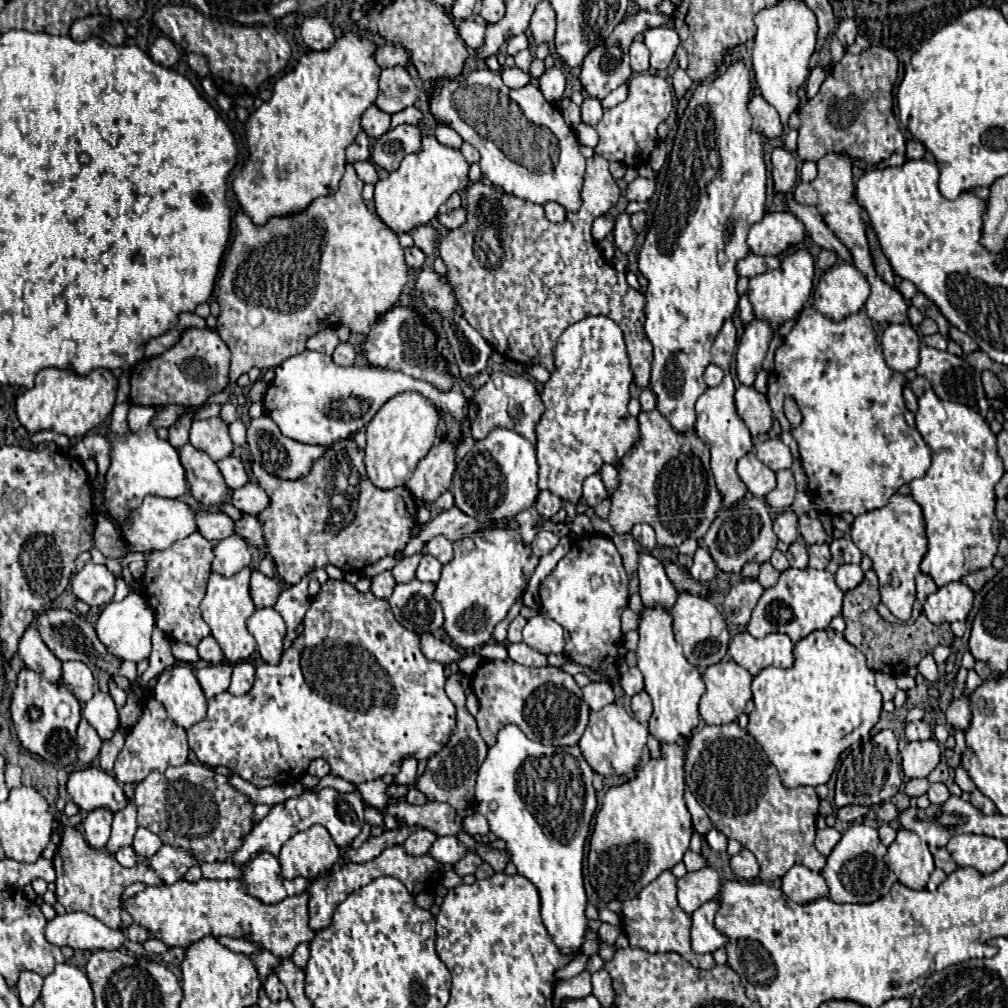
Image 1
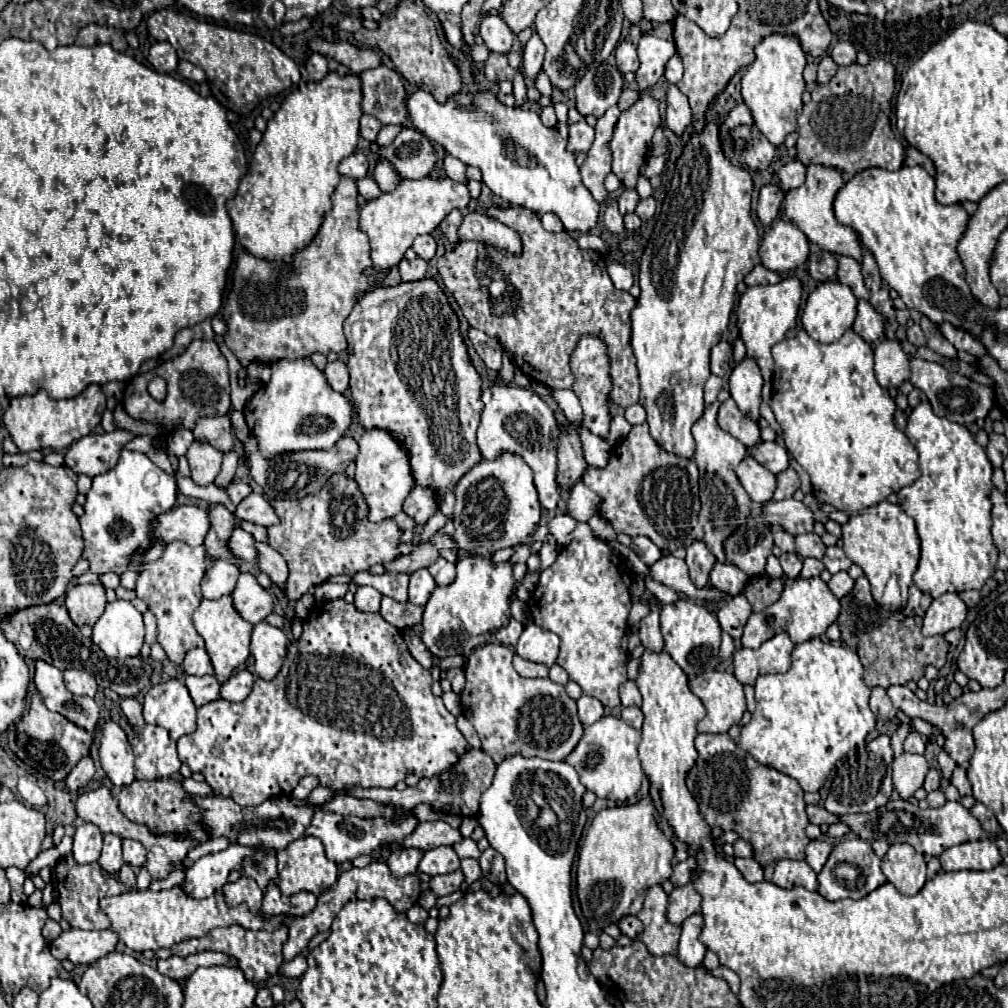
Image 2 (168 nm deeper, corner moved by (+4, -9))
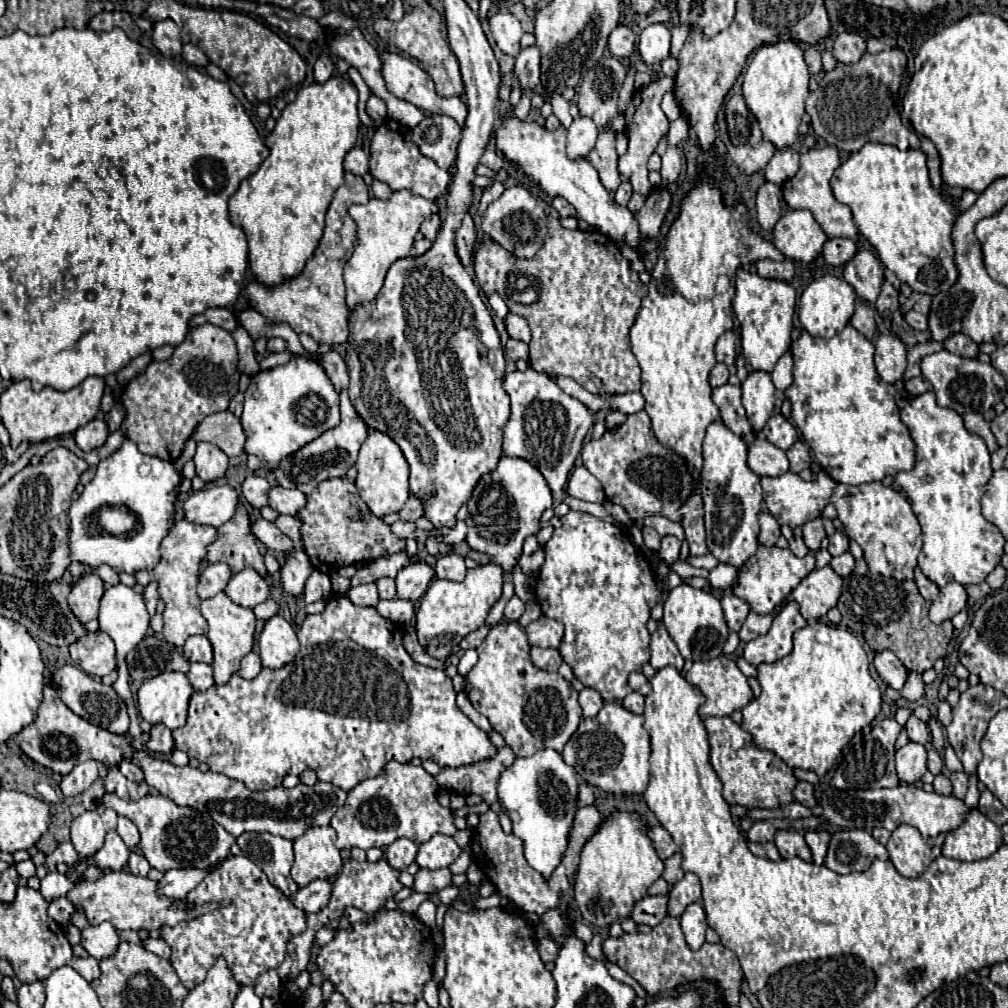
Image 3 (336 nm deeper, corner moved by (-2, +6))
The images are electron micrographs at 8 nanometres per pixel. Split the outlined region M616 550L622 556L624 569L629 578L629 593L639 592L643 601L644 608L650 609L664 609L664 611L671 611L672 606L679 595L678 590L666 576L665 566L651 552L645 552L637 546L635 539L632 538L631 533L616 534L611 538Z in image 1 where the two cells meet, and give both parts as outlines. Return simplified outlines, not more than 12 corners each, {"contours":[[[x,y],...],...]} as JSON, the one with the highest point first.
{"contours":[[[631,533],[611,538],[622,556],[629,593],[639,592],[639,546]],[[639,550],[644,608],[671,611],[679,592],[664,564]]]}

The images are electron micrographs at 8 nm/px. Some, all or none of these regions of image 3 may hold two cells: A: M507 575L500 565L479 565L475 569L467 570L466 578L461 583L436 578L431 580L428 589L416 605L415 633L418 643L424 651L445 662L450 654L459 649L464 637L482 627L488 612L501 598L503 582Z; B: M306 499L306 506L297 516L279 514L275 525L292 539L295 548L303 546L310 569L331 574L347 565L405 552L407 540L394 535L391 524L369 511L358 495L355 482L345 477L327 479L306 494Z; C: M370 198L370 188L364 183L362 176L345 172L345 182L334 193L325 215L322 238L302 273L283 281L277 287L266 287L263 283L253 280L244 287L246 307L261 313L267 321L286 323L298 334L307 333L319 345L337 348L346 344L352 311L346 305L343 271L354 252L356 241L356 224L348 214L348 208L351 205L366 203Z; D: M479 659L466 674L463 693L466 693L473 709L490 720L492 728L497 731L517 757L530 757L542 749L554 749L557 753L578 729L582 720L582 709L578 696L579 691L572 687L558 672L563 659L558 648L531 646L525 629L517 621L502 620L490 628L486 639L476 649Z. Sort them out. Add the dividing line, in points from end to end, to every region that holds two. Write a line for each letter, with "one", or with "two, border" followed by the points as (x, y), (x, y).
A: one
B: two, border (297, 515), (302, 521), (299, 529), (300, 542), (302, 544)
C: one
D: two, border (531, 646), (529, 653), (531, 662), (544, 670), (556, 672)

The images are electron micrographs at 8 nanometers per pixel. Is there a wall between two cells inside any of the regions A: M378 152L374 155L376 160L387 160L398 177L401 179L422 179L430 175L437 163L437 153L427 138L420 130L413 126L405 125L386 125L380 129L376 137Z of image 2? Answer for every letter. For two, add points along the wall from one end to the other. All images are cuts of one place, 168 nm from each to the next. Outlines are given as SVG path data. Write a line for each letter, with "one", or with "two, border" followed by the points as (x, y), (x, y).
A: two, border (405, 127), (390, 143), (379, 146)

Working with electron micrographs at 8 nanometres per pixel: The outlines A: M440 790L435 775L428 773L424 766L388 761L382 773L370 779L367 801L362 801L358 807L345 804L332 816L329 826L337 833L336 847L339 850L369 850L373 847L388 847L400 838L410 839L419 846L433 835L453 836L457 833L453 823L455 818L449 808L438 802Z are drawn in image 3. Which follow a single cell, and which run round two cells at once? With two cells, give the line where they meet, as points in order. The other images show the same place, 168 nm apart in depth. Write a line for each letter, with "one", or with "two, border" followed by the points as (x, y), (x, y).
A: one

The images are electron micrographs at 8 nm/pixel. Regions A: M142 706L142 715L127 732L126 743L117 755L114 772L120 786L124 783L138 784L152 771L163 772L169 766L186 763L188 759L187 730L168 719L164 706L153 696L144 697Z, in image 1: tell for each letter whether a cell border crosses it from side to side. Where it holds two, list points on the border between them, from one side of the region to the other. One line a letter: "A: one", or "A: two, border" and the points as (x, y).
A: one

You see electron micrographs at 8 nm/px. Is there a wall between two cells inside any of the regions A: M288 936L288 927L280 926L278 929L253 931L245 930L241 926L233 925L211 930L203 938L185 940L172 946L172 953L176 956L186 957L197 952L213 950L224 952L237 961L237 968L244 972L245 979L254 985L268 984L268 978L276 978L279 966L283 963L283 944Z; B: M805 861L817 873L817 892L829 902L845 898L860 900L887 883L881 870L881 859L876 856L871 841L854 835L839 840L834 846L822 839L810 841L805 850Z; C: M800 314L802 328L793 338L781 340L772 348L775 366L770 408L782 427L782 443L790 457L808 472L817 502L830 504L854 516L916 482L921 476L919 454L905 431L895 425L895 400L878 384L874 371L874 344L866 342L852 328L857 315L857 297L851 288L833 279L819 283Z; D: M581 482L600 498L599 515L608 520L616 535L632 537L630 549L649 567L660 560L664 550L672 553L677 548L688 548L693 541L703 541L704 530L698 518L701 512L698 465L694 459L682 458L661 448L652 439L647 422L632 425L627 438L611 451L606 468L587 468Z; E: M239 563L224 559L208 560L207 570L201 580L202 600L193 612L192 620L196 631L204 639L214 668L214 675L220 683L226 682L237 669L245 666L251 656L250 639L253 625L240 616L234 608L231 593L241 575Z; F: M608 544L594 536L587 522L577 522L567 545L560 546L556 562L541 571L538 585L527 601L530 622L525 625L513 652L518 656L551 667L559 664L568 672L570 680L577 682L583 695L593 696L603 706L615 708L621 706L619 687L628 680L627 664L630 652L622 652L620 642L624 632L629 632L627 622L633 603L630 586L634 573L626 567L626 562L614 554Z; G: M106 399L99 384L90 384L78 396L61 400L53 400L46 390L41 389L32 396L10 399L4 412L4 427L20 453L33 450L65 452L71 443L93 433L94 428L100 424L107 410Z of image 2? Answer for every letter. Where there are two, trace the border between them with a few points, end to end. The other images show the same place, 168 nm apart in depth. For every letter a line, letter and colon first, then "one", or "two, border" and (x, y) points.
A: one
B: two, border (833, 846), (826, 860), (818, 873)
C: two, border (803, 326), (814, 339), (825, 343), (838, 339), (851, 327)
D: two, border (632, 537), (638, 534), (645, 535), (663, 550)
E: two, border (230, 594), (227, 593), (215, 599), (202, 597)
F: two, border (531, 621), (553, 631), (559, 637), (556, 662)
G: one

